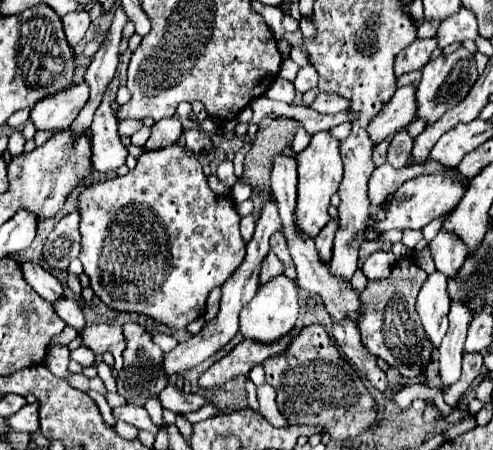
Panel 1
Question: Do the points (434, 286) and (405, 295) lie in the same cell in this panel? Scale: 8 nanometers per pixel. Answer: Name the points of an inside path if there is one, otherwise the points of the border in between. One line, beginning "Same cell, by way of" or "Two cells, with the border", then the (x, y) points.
Two cells, with the border (429, 275), (418, 292), (415, 309), (419, 314), (421, 325), (424, 327), (429, 341), (432, 341), (433, 347), (436, 348)

